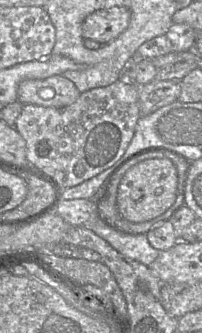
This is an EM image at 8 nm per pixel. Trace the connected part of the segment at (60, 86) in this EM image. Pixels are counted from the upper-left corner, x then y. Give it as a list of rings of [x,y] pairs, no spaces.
[[[63,75],[24,80],[18,86],[17,101],[23,105],[63,108],[73,104],[81,92]]]

